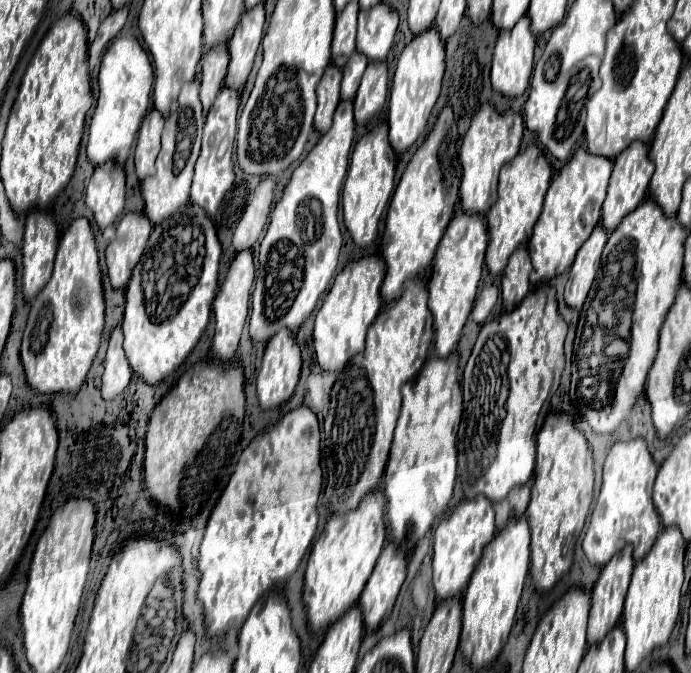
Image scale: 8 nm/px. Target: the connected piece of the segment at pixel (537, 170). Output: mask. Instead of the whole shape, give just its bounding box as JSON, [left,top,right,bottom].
[486,146,552,276]

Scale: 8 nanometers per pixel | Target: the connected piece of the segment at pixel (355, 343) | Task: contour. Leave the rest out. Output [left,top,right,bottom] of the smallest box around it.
[314,256,384,372]

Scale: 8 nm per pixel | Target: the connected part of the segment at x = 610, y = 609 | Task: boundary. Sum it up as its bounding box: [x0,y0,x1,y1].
[588,546,634,644]

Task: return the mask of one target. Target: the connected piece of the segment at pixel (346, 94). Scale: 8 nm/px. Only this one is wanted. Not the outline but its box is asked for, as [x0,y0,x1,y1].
[342,52,368,100]

